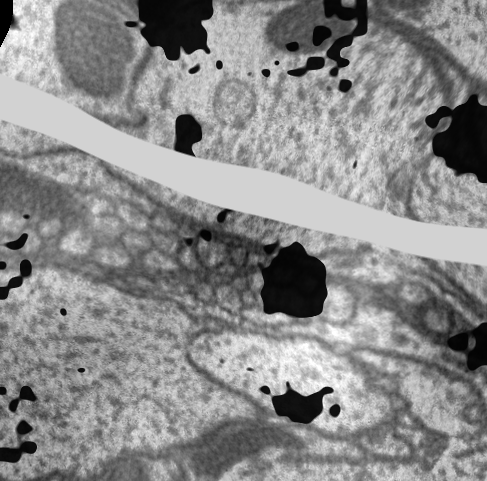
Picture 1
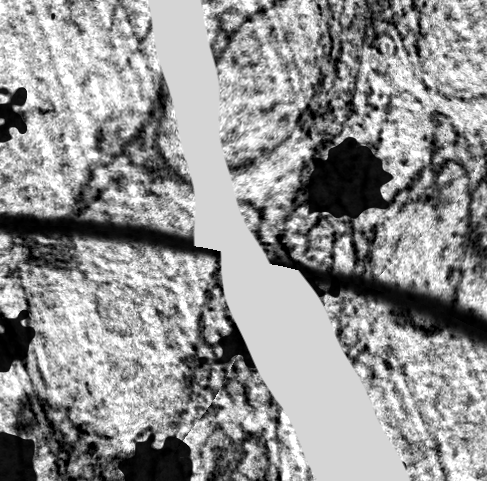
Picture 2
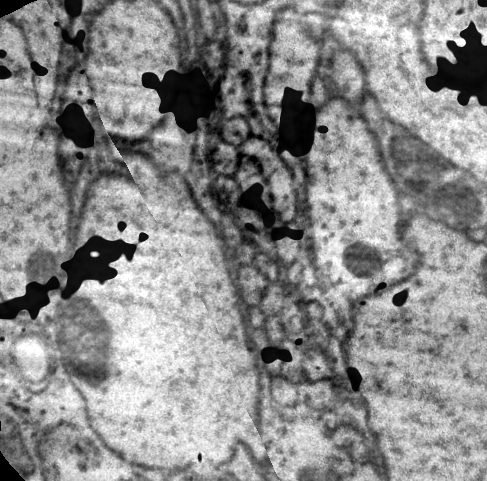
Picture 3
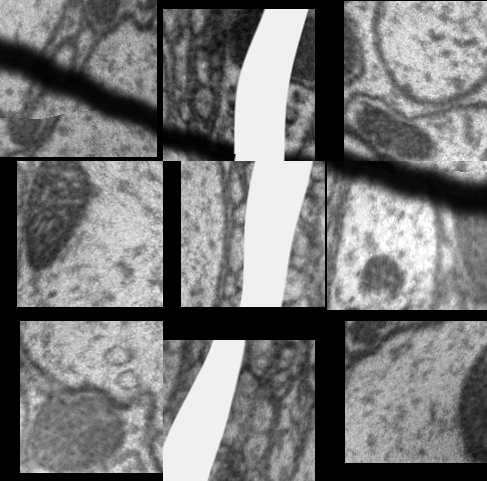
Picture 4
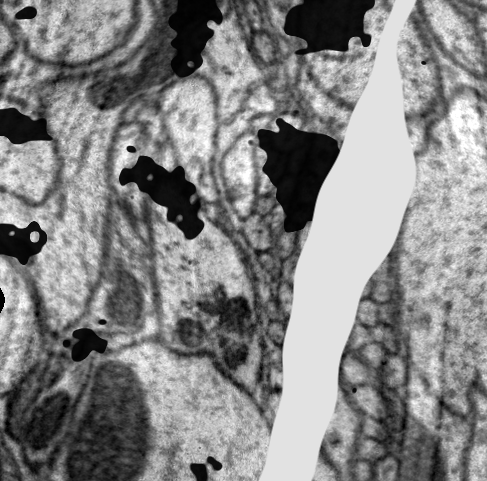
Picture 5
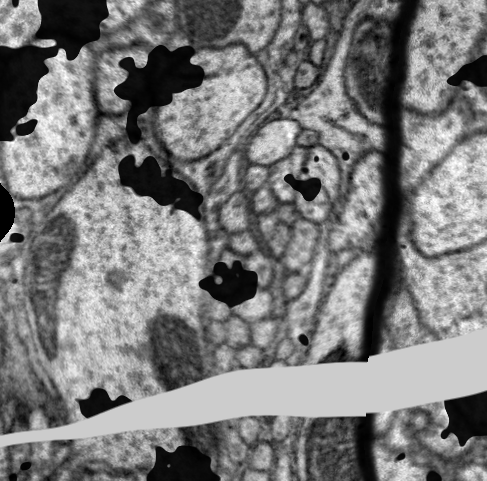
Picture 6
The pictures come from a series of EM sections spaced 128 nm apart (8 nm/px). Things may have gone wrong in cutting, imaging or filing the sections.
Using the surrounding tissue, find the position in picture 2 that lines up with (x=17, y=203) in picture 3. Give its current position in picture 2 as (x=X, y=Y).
(x=34, y=153)

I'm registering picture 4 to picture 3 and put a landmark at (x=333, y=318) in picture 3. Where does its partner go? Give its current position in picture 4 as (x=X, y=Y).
(x=299, y=365)

